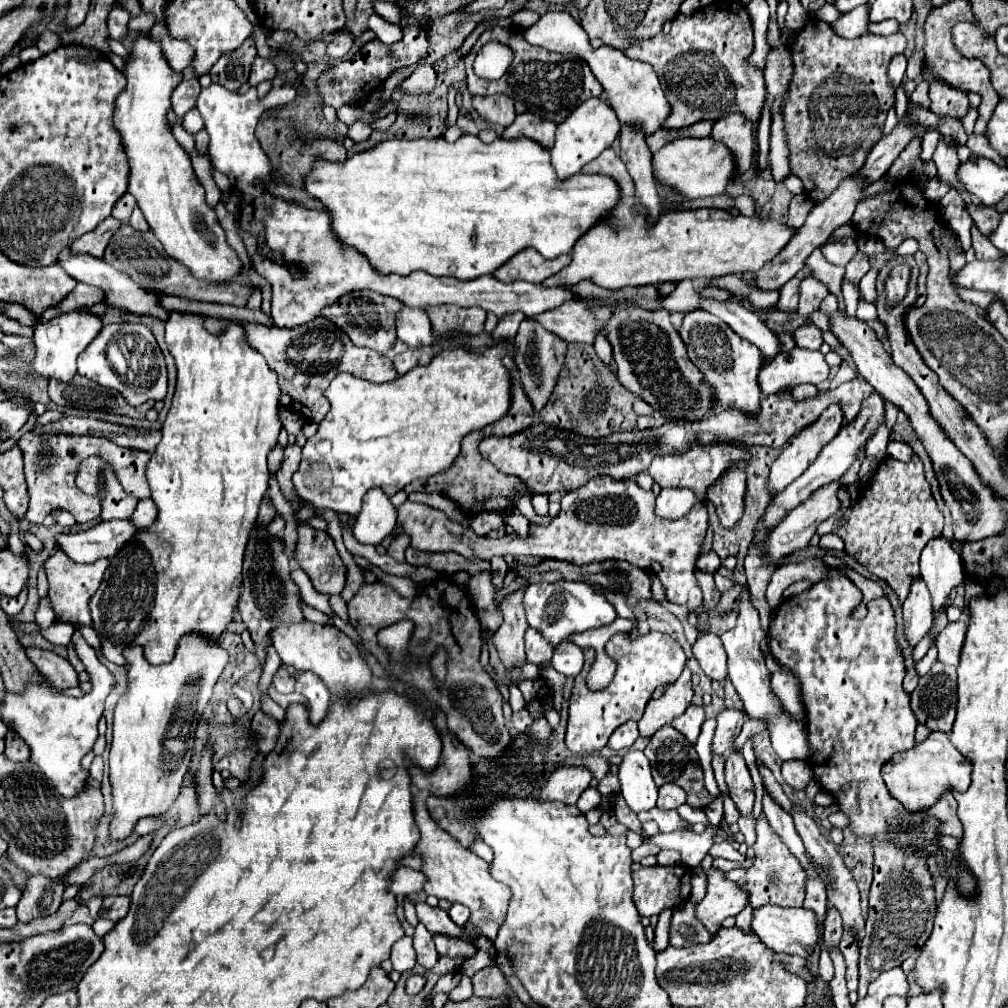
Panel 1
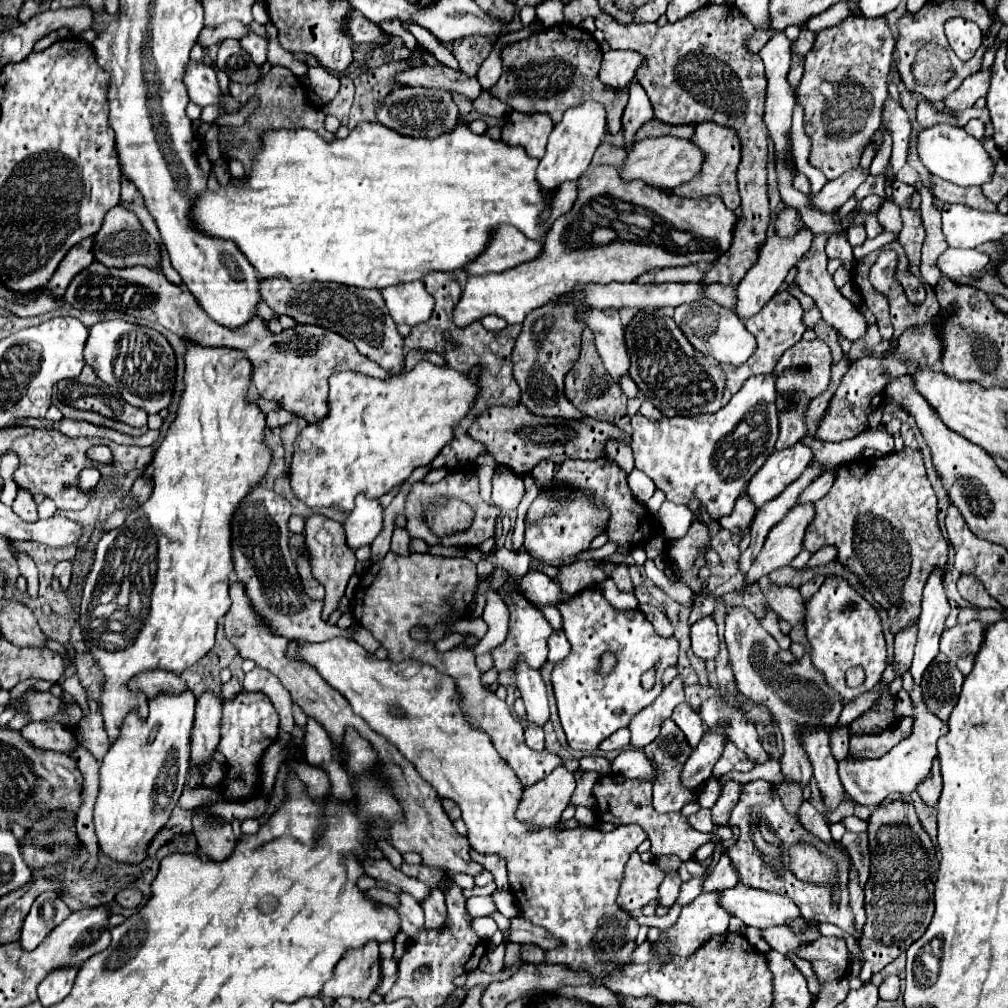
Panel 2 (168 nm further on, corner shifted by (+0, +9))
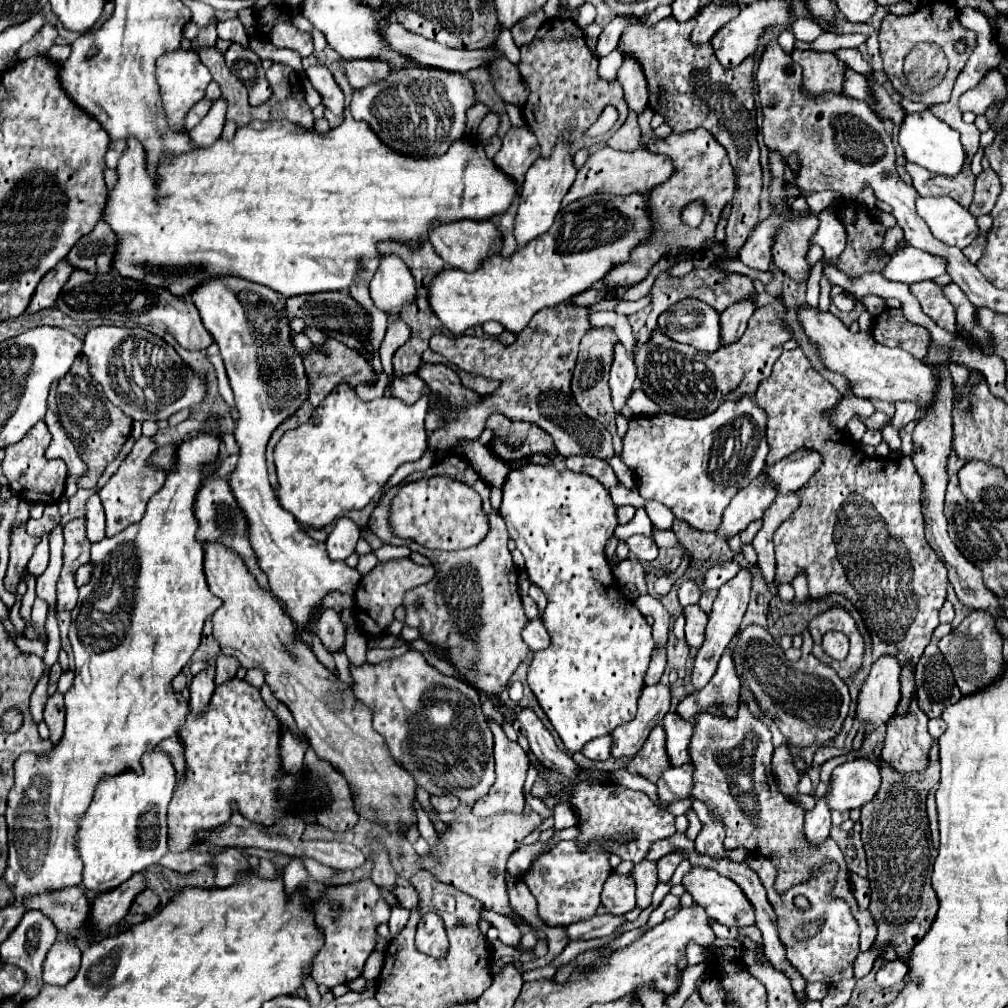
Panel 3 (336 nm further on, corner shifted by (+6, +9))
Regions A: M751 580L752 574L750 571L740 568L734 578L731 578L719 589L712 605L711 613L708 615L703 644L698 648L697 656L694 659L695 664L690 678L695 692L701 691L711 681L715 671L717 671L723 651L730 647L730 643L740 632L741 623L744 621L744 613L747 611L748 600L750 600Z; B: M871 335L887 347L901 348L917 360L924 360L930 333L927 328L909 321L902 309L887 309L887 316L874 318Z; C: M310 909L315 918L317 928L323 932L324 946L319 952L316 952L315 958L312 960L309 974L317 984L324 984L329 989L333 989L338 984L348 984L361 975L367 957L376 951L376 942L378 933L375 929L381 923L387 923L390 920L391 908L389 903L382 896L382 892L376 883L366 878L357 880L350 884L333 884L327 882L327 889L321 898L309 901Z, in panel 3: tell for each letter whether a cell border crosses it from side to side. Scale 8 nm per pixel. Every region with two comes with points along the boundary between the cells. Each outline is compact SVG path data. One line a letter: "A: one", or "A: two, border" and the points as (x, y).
A: one
B: one
C: one

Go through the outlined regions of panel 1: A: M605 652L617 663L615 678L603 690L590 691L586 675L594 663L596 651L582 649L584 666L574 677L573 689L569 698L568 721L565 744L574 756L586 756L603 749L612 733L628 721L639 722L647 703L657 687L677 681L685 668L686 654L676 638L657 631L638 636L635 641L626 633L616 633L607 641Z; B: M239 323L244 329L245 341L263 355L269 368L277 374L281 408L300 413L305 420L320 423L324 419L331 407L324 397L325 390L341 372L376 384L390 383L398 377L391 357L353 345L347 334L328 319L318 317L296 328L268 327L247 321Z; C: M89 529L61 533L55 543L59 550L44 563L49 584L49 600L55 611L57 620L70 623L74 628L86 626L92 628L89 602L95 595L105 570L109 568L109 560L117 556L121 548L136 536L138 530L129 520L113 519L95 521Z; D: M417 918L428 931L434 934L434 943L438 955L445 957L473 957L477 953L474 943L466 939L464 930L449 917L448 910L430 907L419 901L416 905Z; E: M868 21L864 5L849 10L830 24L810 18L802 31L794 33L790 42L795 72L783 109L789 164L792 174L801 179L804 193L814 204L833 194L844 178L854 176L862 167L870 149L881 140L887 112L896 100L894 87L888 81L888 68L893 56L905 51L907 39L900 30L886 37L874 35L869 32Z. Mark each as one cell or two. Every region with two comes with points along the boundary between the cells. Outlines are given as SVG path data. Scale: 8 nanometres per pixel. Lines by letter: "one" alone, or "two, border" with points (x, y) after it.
A: one
B: one
C: two, border (59, 551), (64, 552), (79, 563), (88, 563), (104, 557), (108, 560)
D: two, border (435, 935), (438, 932), (464, 937)
E: two, border (830, 24), (839, 35), (845, 38), (860, 36), (868, 32)

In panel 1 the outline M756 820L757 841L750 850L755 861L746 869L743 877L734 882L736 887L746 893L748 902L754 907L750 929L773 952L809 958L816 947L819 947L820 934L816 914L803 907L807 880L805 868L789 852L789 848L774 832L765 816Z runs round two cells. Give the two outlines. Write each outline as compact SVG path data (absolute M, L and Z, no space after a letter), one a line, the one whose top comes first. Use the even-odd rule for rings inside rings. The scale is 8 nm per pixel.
M765 816L756 820L757 841L750 850L755 856L755 861L746 869L743 877L734 882L735 886L746 893L748 902L754 909L761 908L763 905L778 905L784 908L803 907L807 880L805 868L802 868L797 857L789 852L789 848L786 848L781 837L774 832Z
M763 905L753 909L751 919L752 934L759 937L761 943L773 952L788 953L790 956L809 958L816 947L819 947L819 923L816 914L804 907L784 908L778 905Z

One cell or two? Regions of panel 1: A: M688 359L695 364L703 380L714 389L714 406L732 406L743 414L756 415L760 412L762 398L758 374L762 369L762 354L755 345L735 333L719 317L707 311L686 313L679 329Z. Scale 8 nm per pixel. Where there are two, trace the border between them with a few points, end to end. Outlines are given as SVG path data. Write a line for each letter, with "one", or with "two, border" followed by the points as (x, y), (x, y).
A: one

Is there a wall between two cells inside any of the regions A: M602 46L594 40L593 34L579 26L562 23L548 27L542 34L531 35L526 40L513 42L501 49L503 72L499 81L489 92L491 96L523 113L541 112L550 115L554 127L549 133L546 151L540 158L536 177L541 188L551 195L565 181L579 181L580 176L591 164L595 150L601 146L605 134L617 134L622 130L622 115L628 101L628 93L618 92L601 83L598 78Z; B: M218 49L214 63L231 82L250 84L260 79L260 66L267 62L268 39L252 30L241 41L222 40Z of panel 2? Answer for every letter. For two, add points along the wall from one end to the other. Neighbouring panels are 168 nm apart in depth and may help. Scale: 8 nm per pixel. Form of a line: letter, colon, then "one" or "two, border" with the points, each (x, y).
A: two, border (554, 125), (569, 107), (586, 99), (594, 99), (605, 110), (608, 132)
B: two, border (240, 41), (240, 45), (259, 67)

